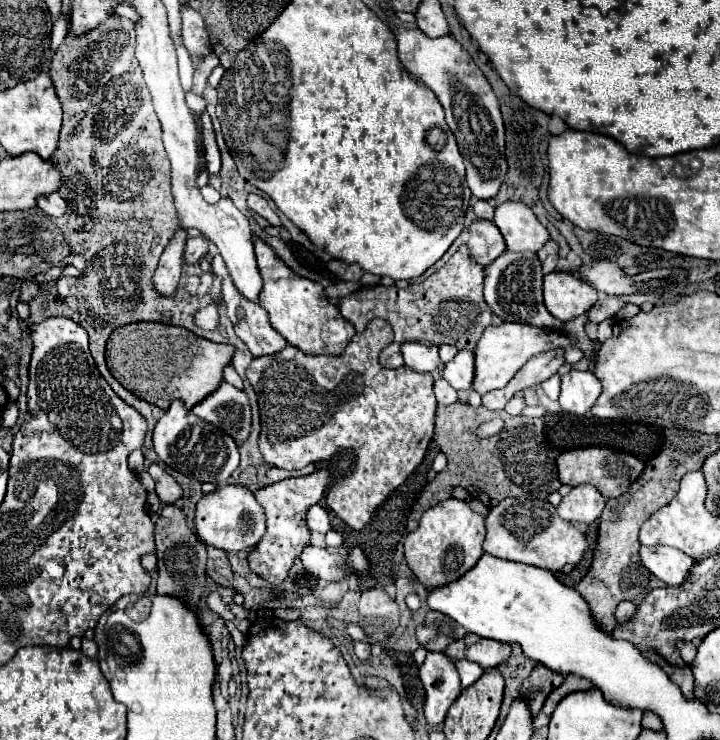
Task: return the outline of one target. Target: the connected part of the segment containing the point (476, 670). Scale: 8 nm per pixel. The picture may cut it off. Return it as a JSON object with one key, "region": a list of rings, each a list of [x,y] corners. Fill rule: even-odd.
{"region":[[[466,658],[456,662],[456,670],[460,672],[462,688],[468,688],[470,684],[474,684],[474,682],[484,674],[484,670],[482,670],[476,662],[470,662],[470,660],[466,660]]]}

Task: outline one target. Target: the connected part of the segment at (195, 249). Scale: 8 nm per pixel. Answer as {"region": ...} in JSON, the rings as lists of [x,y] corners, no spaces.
{"region":[[[204,236],[188,238],[186,248],[184,248],[184,262],[186,264],[196,264],[198,260],[204,258],[206,252],[208,252],[208,240]]]}

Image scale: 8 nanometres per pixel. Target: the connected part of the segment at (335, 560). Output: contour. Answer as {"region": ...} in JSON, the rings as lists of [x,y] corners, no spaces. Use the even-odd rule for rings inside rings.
{"region":[[[306,546],[300,560],[310,574],[314,574],[316,578],[328,580],[328,582],[342,582],[352,574],[352,570],[354,572],[370,572],[372,570],[370,560],[358,546],[352,548],[346,556],[332,554],[326,548]]]}

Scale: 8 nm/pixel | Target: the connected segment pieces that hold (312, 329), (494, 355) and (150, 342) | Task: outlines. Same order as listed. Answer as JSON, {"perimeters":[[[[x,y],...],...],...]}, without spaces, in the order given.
{"perimeters":[[[[254,236],[254,248],[256,248],[258,268],[264,280],[264,288],[260,292],[258,304],[268,312],[272,328],[278,330],[288,340],[288,344],[296,346],[306,354],[340,356],[346,350],[352,336],[356,334],[356,330],[348,320],[344,320],[344,316],[338,314],[338,308],[328,302],[324,288],[312,280],[296,276],[258,236]]],[[[504,322],[502,326],[496,328],[488,328],[482,338],[478,340],[478,346],[474,350],[476,354],[476,376],[474,376],[474,388],[480,394],[486,394],[490,390],[496,388],[504,388],[510,378],[536,354],[546,352],[546,350],[554,350],[554,348],[564,348],[564,358],[574,364],[578,362],[584,354],[582,350],[578,350],[570,338],[566,334],[556,330],[544,330],[544,328],[536,328],[532,324],[520,324],[520,322]]],[[[136,322],[112,332],[106,346],[106,364],[112,376],[138,398],[162,410],[168,410],[170,404],[180,398],[186,408],[192,408],[222,384],[224,368],[230,366],[234,350],[230,344],[200,338],[180,326]]]]}

